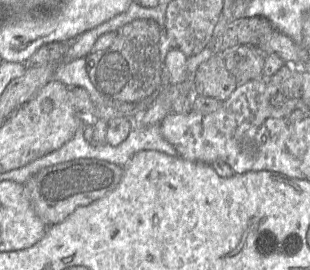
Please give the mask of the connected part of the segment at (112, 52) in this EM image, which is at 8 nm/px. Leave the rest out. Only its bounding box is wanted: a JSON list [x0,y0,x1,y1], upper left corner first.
[86,19,163,102]

